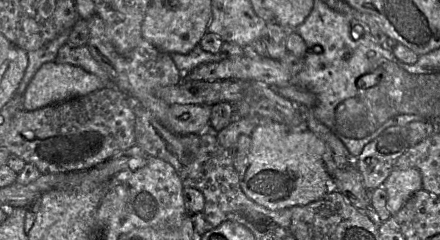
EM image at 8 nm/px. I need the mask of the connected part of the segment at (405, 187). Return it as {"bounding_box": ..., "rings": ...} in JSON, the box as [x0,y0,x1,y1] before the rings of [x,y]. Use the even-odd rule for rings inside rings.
{"bounding_box":[383,168,422,216],"rings":[[[393,168],[383,186],[388,193],[388,209],[394,216],[414,192],[422,189],[422,176],[416,168]]]}

